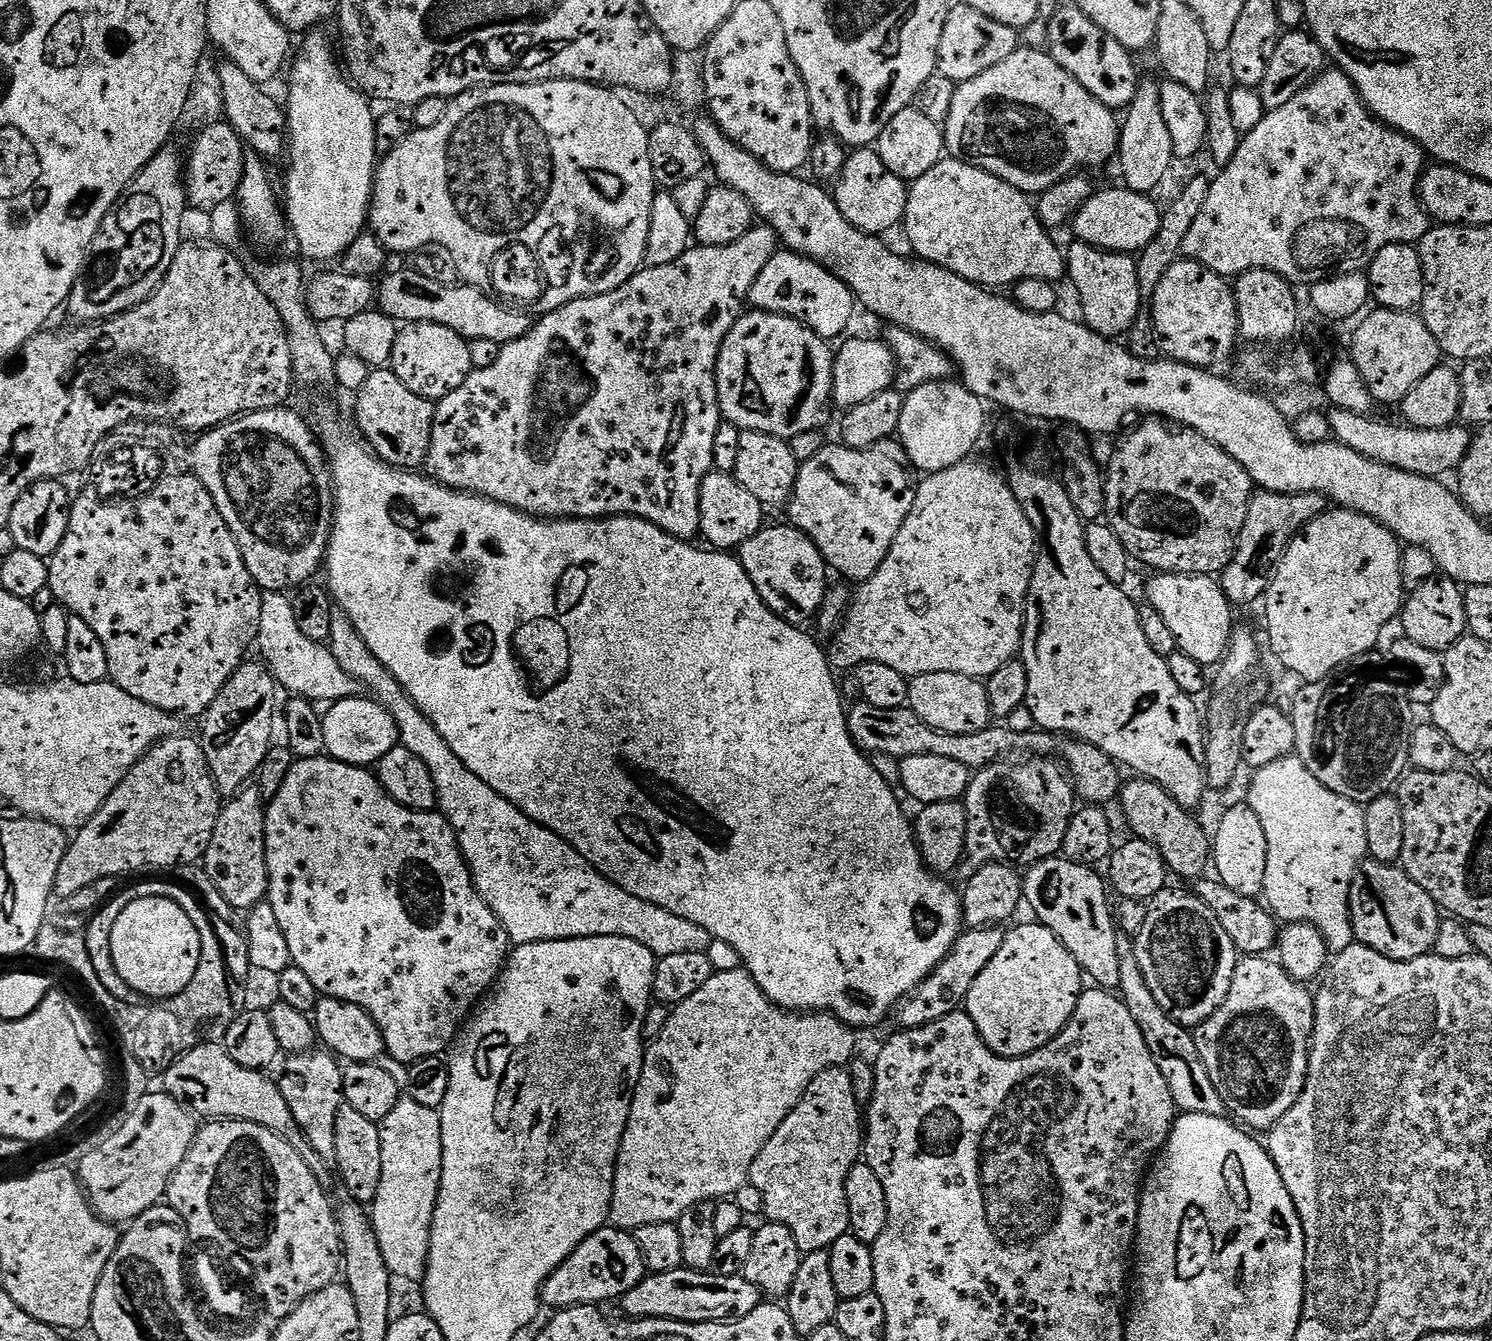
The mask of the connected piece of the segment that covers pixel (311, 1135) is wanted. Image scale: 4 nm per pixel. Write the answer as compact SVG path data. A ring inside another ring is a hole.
M319 1051L293 1055L289 1059L292 1061L285 1066L284 1073L278 1076L278 1083L282 1098L286 1098L286 1106L290 1106L290 1114L294 1114L294 1122L298 1122L310 1146L314 1146L323 1160L332 1162L336 1158L334 1126L344 1094L344 1074L337 1057L327 1051Z

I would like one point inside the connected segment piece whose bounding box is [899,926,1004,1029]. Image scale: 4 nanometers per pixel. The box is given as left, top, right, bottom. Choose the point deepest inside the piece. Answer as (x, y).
(943, 991)

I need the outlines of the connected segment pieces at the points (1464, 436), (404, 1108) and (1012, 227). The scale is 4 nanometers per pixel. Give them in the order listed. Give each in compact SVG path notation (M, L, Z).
M1332 408L1327 413L1331 435L1342 438L1346 447L1362 454L1366 458L1376 460L1386 466L1394 466L1398 470L1406 470L1419 476L1443 477L1443 472L1459 469L1464 455L1468 453L1470 432L1464 426L1447 428L1413 428L1407 423L1387 424L1384 420L1371 420L1368 414L1354 414L1350 410Z
M401 1098L394 1106L394 1110L390 1110L390 1114L386 1114L386 1118L379 1121L378 1127L380 1130L380 1141L382 1142L382 1178L378 1182L378 1194L373 1198L370 1205L374 1234L378 1238L378 1250L382 1250L382 1262L386 1262L389 1272L392 1273L397 1281L409 1280L410 1283L419 1285L423 1281L428 1269L428 1247L432 1237L432 1219L434 1218L434 1210L436 1209L440 1183L442 1182L442 1122L440 1121L440 1114L437 1109L418 1106L418 1102Z
M942 158L933 168L926 170L917 180L911 181L908 201L902 221L902 229L908 235L912 248L919 259L937 264L940 268L958 274L962 279L988 290L1000 290L1003 284L1015 286L1021 280L1038 278L1053 282L1063 281L1066 276L1066 256L1048 237L1049 229L1037 215L1033 201L1002 178L982 170L966 160Z

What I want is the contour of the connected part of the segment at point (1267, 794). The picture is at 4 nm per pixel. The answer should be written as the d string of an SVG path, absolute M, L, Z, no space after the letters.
M1294 754L1257 768L1251 775L1246 801L1258 814L1266 832L1266 872L1262 896L1267 907L1281 921L1312 924L1320 932L1329 953L1349 948L1356 935L1348 909L1348 884L1360 861L1368 856L1364 808L1357 801L1334 794L1334 790L1322 786L1322 782L1318 782L1318 778Z

